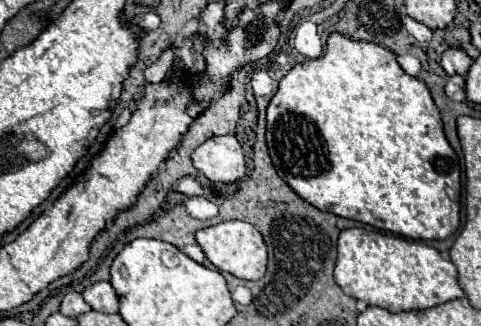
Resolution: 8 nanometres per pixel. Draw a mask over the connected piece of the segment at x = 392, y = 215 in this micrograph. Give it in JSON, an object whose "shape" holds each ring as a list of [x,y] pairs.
{"shape":[[[333,32],[327,40],[327,50],[321,58],[295,64],[289,70],[289,74],[279,82],[279,90],[267,106],[267,146],[269,146],[271,160],[279,176],[303,200],[307,200],[319,210],[329,210],[337,216],[351,218],[363,224],[371,224],[379,230],[387,230],[387,232],[393,232],[393,234],[399,234],[411,240],[441,240],[441,238],[453,236],[459,228],[459,222],[461,222],[461,168],[459,168],[459,158],[455,150],[449,146],[449,140],[445,138],[441,112],[437,104],[433,102],[429,86],[425,86],[425,82],[421,82],[419,78],[409,76],[397,62],[397,56],[391,50],[385,50],[385,46],[381,44],[351,40],[343,34]]]}

